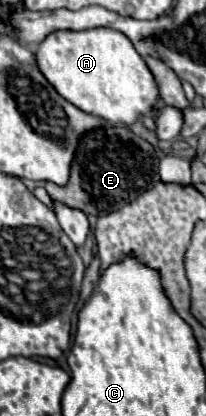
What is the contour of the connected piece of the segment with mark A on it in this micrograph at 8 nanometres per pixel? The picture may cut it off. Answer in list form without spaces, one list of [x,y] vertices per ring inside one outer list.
[[[114,29],[54,31],[38,45],[36,63],[40,73],[66,101],[112,125],[132,125],[158,99],[154,77],[144,59],[136,53],[130,39]]]

